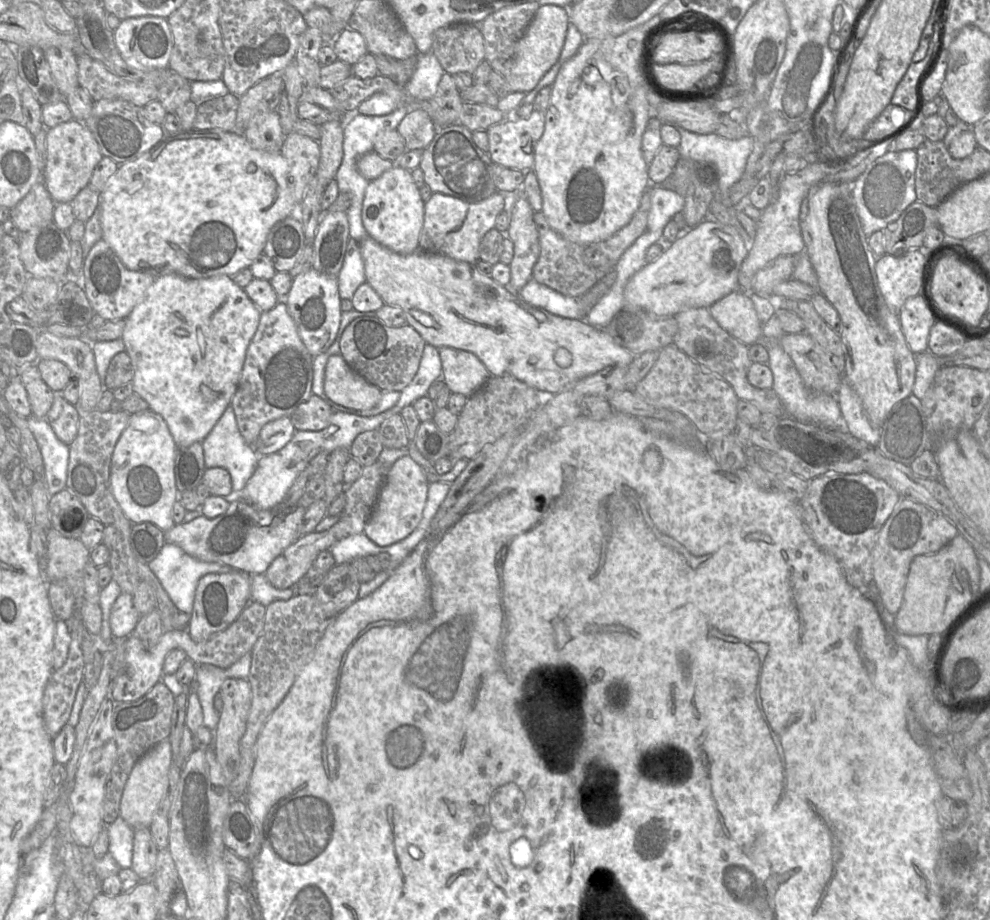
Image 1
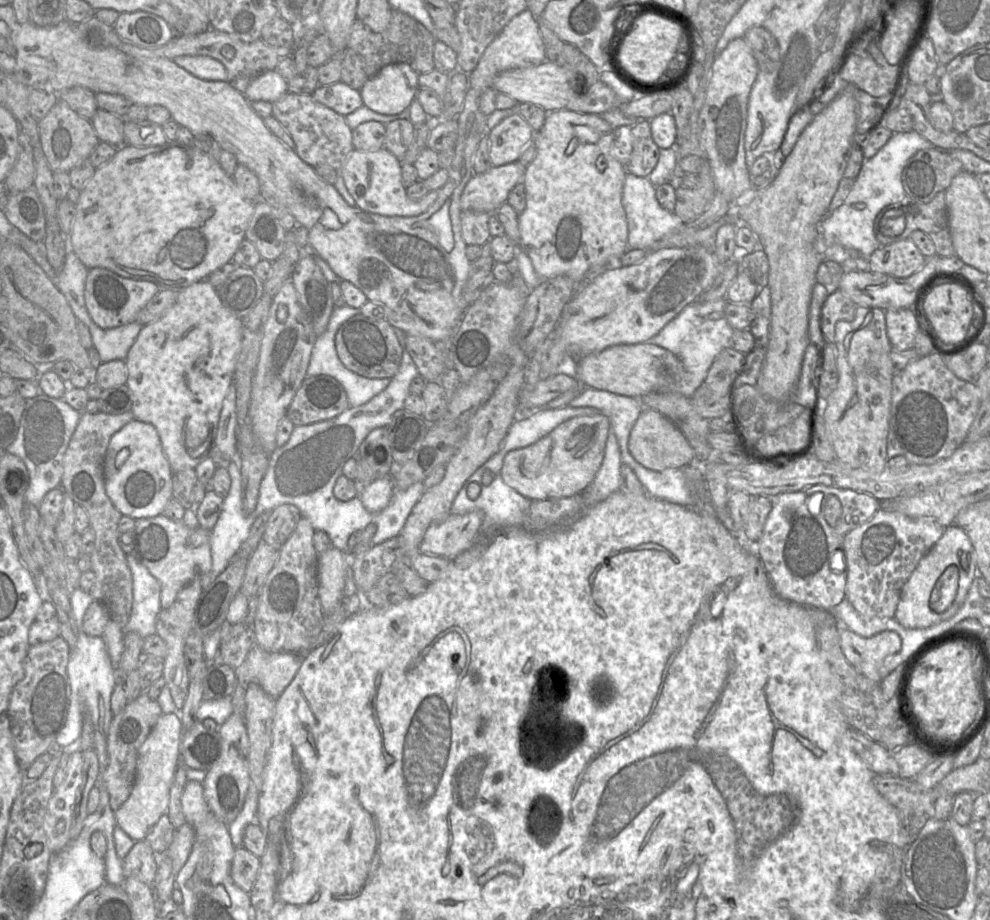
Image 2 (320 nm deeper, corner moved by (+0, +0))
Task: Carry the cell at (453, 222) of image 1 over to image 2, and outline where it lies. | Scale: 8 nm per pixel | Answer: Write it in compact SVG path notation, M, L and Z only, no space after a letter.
M515 161L492 165L486 172L474 174L461 194L461 210L493 213L507 202L509 192L522 180L525 168Z

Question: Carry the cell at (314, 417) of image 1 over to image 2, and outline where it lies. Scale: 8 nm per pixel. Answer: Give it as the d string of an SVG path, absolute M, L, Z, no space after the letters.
M329 375L306 376L287 410L295 426L332 419L350 407L339 381Z

